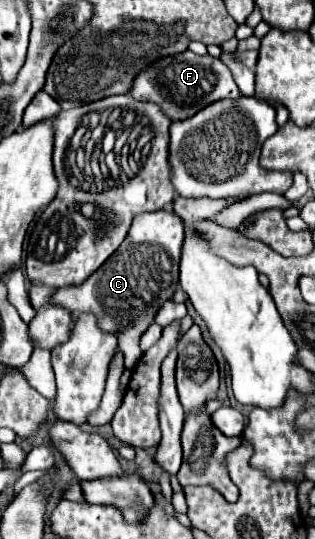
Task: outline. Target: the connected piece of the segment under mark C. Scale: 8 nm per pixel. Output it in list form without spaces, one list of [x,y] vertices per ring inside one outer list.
[[[158,210],[158,212],[144,212],[138,214],[132,222],[132,228],[120,248],[104,262],[96,274],[92,274],[82,286],[68,286],[60,288],[58,294],[54,294],[54,302],[62,302],[72,312],[90,312],[98,318],[98,328],[118,334],[118,348],[124,352],[124,364],[126,368],[134,368],[136,362],[142,356],[142,350],[138,346],[140,336],[146,332],[146,328],[152,324],[154,314],[160,310],[160,306],[170,300],[178,286],[178,264],[180,264],[180,250],[184,242],[184,226],[182,220],[170,212],[170,210]]]

